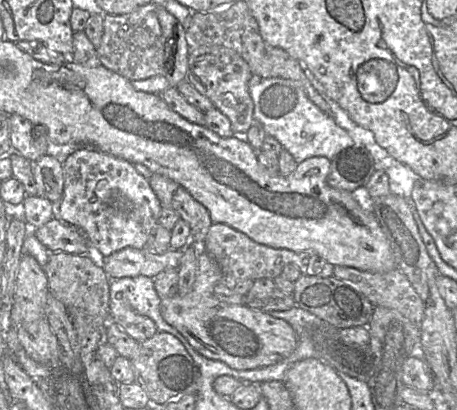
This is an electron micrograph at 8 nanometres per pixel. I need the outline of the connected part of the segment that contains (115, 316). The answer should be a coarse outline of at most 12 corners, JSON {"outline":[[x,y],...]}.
{"outline":[[110,291],[109,319],[139,343],[158,332]]}

